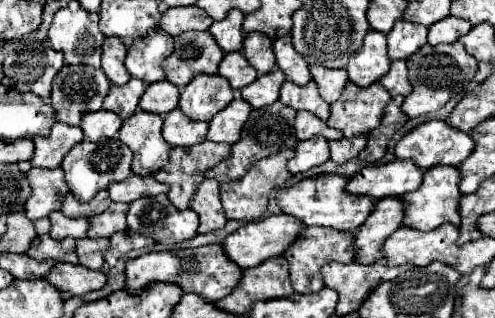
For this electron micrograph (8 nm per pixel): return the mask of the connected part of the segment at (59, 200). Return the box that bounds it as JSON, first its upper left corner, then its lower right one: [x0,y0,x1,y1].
[25,169,69,219]

